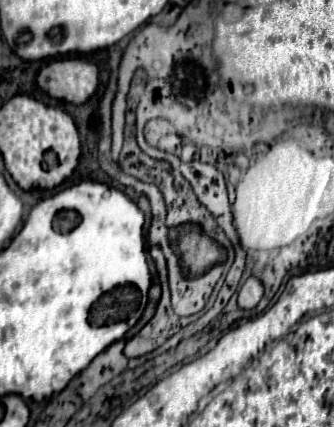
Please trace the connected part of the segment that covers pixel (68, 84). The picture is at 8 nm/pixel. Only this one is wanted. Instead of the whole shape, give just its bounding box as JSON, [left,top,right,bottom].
[36,59,98,103]

